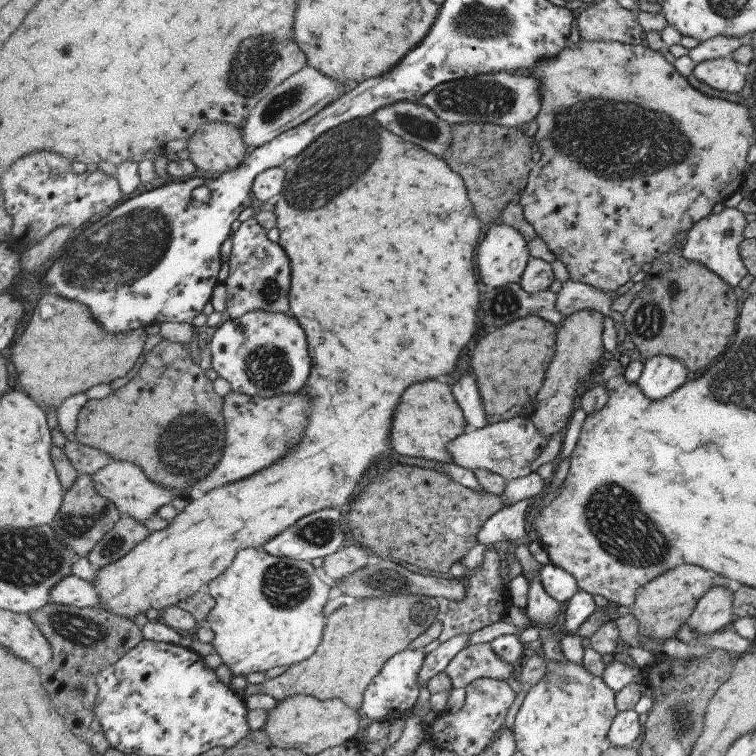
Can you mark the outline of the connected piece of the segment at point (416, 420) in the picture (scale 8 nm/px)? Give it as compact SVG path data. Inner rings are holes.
M445 380L419 382L405 394L405 404L395 412L391 442L397 454L409 458L425 458L443 464L453 463L453 456L447 450L453 440L465 434L466 418L463 407Z

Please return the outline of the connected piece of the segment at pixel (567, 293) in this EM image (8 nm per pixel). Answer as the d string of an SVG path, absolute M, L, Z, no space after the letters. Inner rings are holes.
M570 278L562 284L557 296L557 310L564 317L571 316L581 310L597 310L606 317L612 316L613 302L623 291L603 292L594 286L575 282Z

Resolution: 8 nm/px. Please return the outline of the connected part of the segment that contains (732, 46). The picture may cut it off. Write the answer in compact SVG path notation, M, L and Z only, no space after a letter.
M745 34L741 38L731 38L731 36L715 36L689 49L687 56L691 62L699 64L705 60L723 58L739 48L739 46L749 45L751 42L750 34Z

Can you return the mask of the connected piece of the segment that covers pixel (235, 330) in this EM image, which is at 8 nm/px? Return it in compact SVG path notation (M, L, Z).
M253 310L241 318L230 318L209 334L211 368L230 383L232 390L249 396L276 396L301 392L313 368L307 336L301 324L283 312Z

